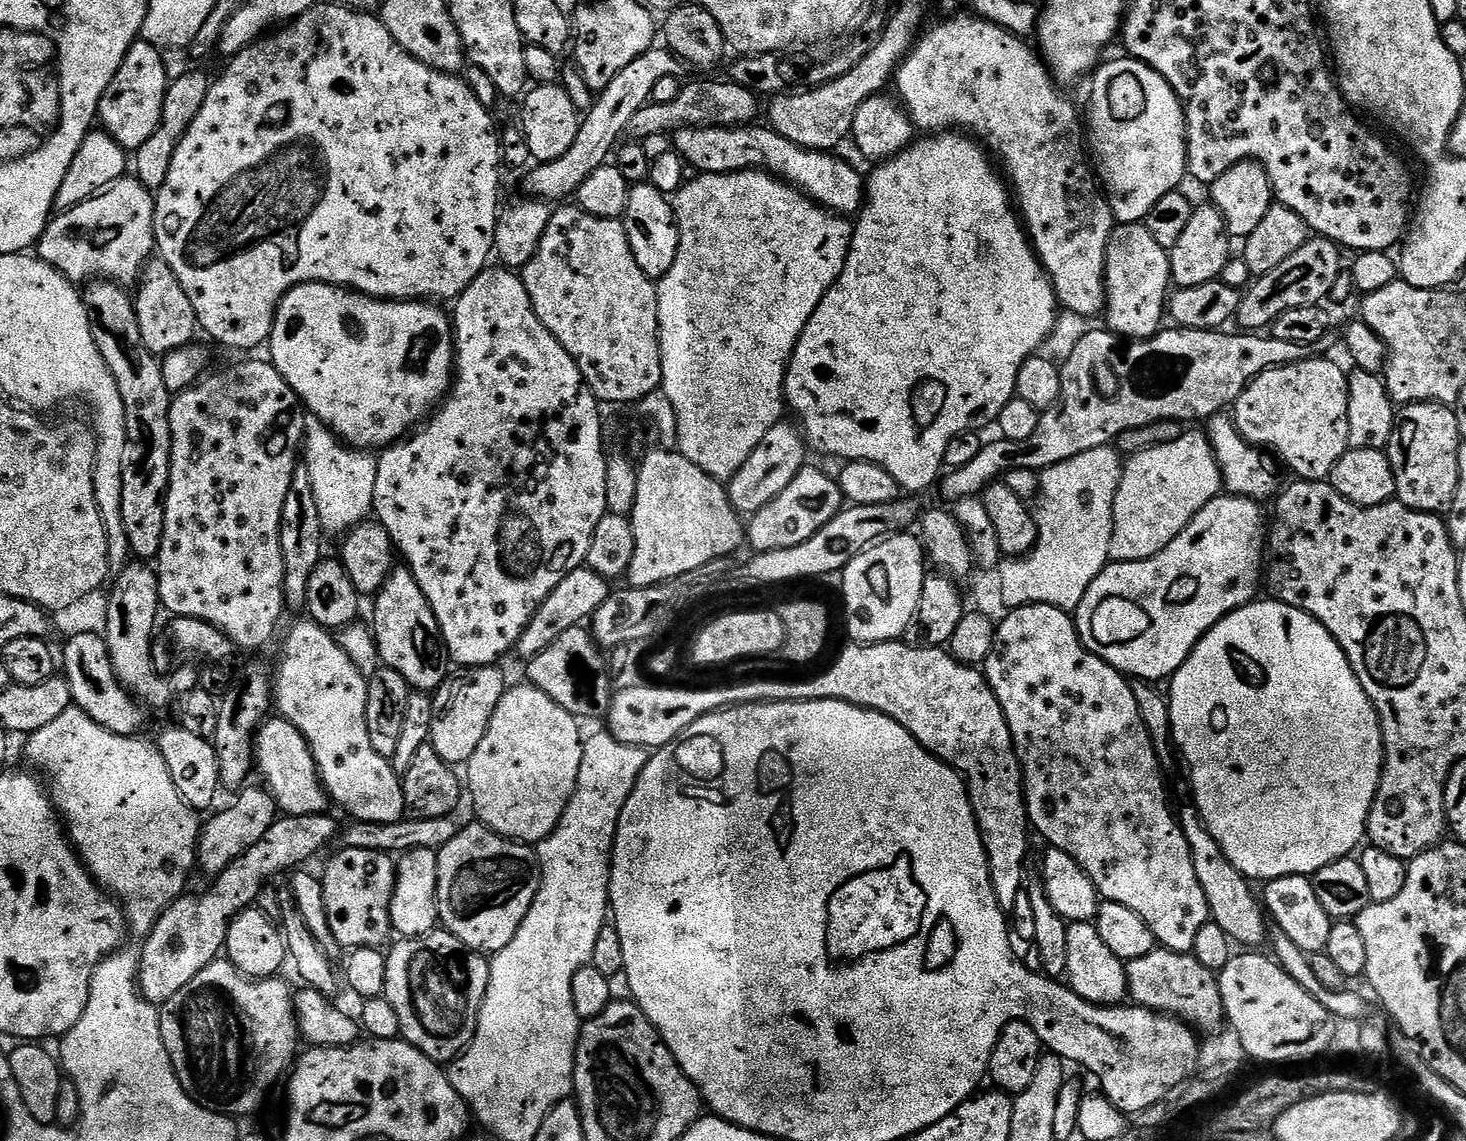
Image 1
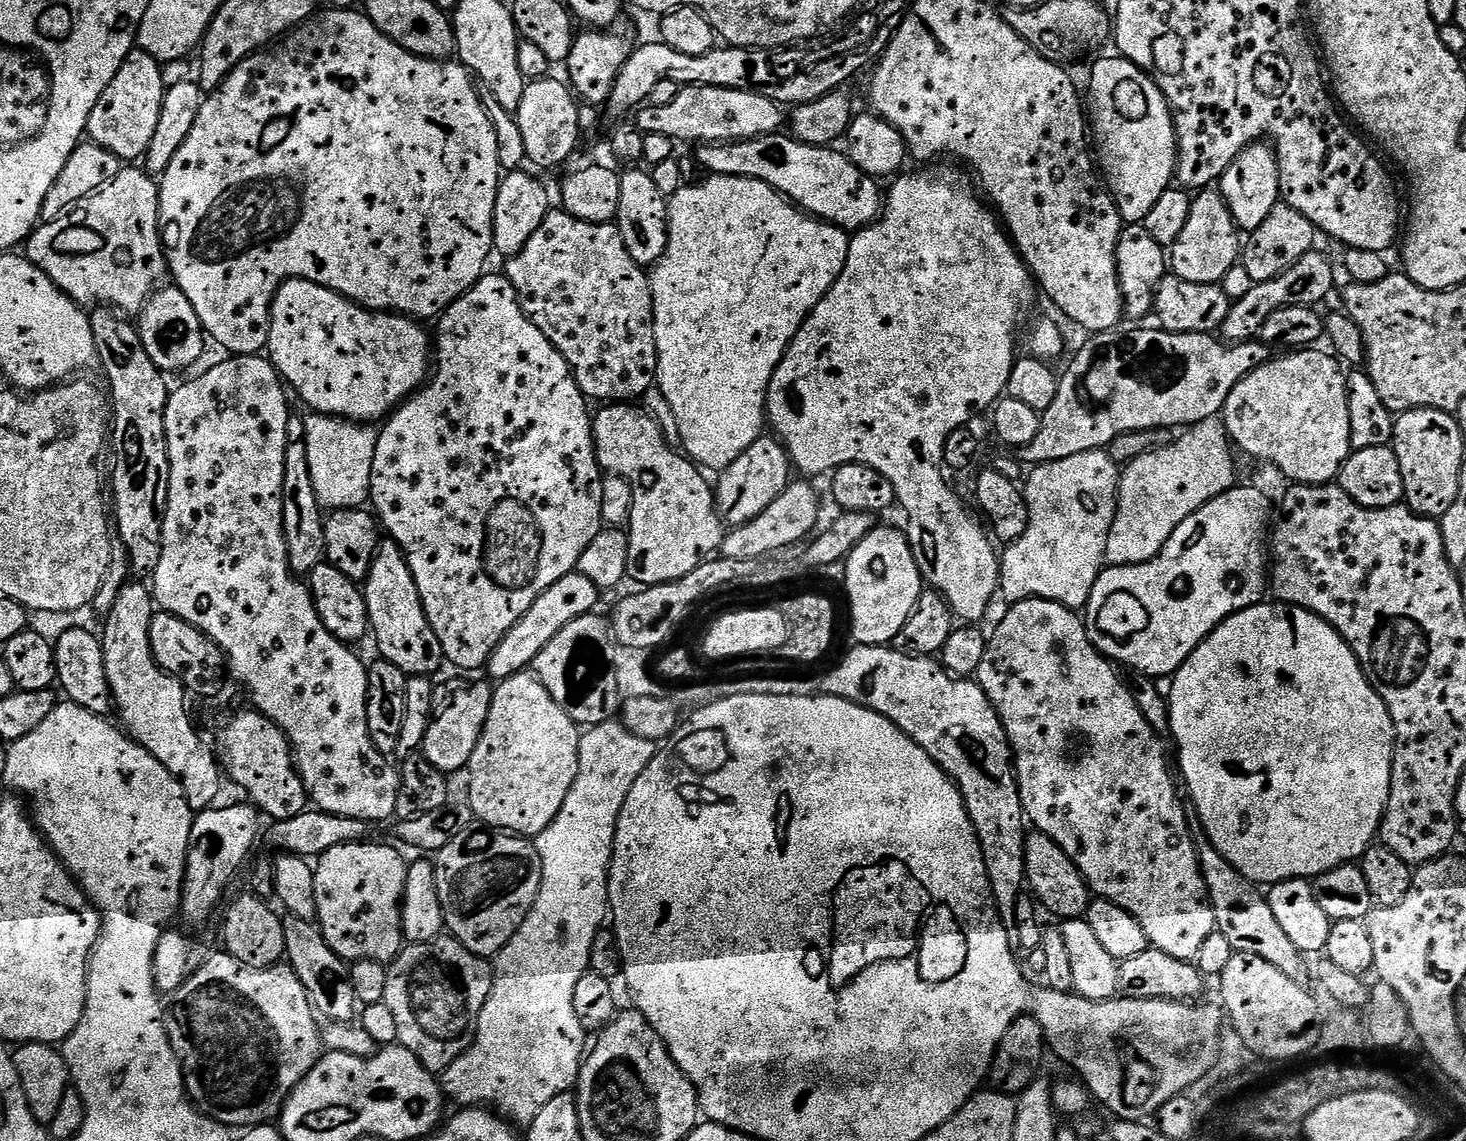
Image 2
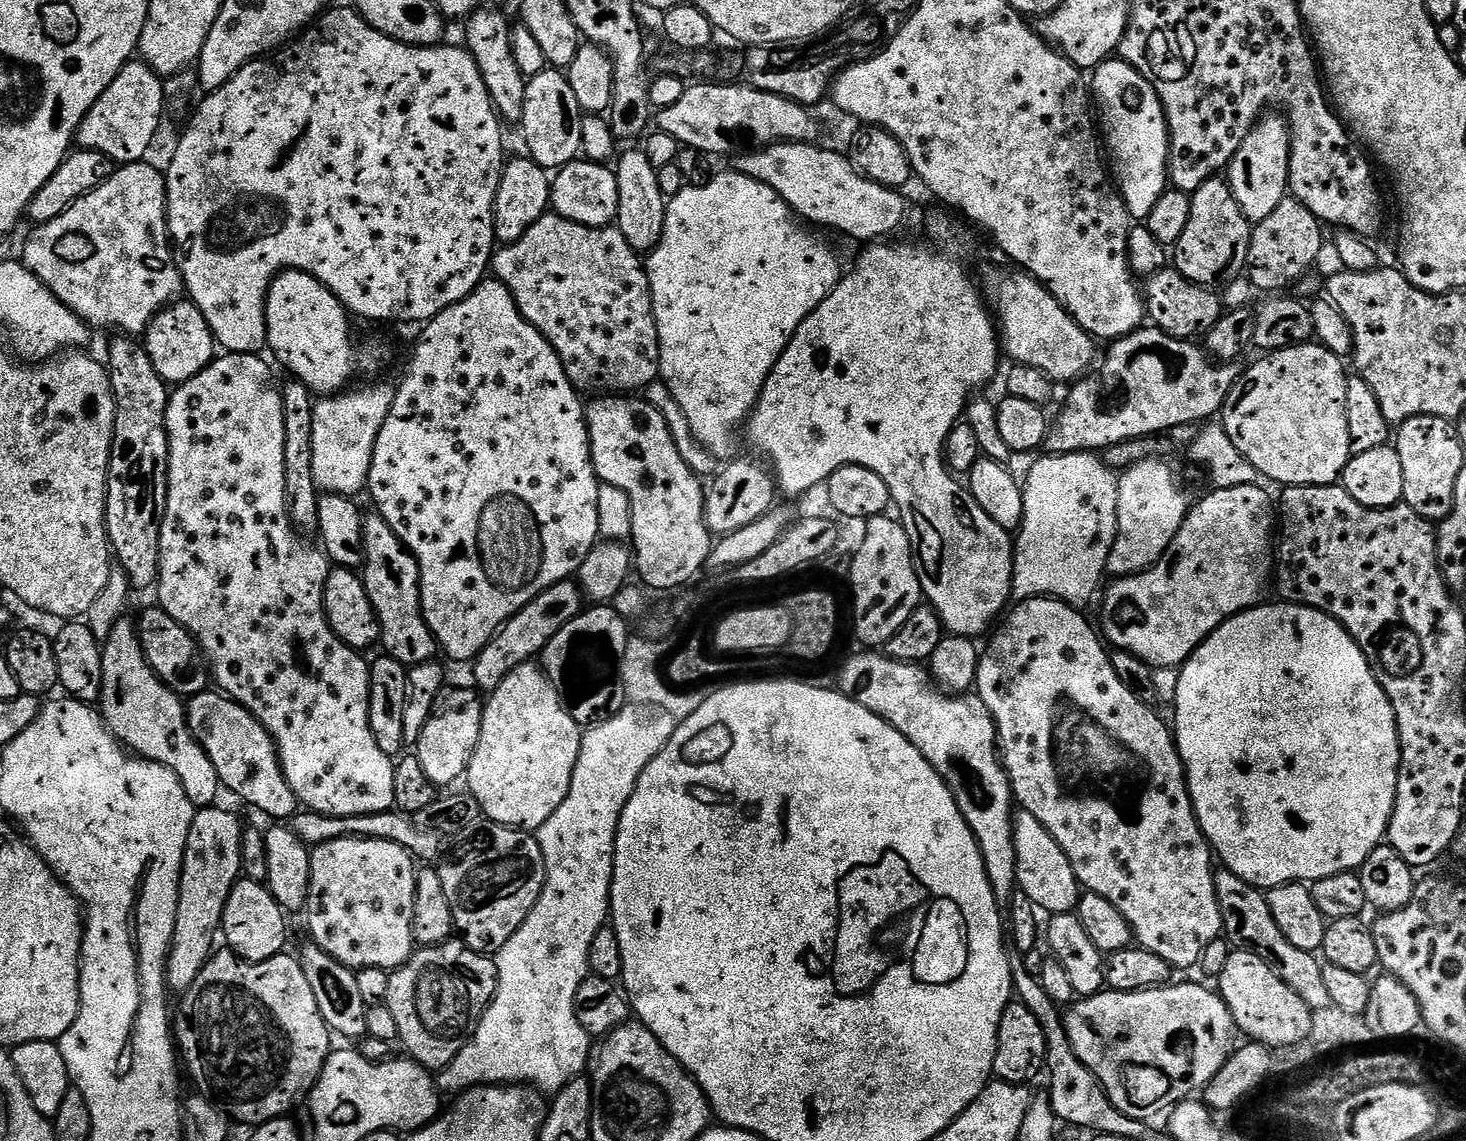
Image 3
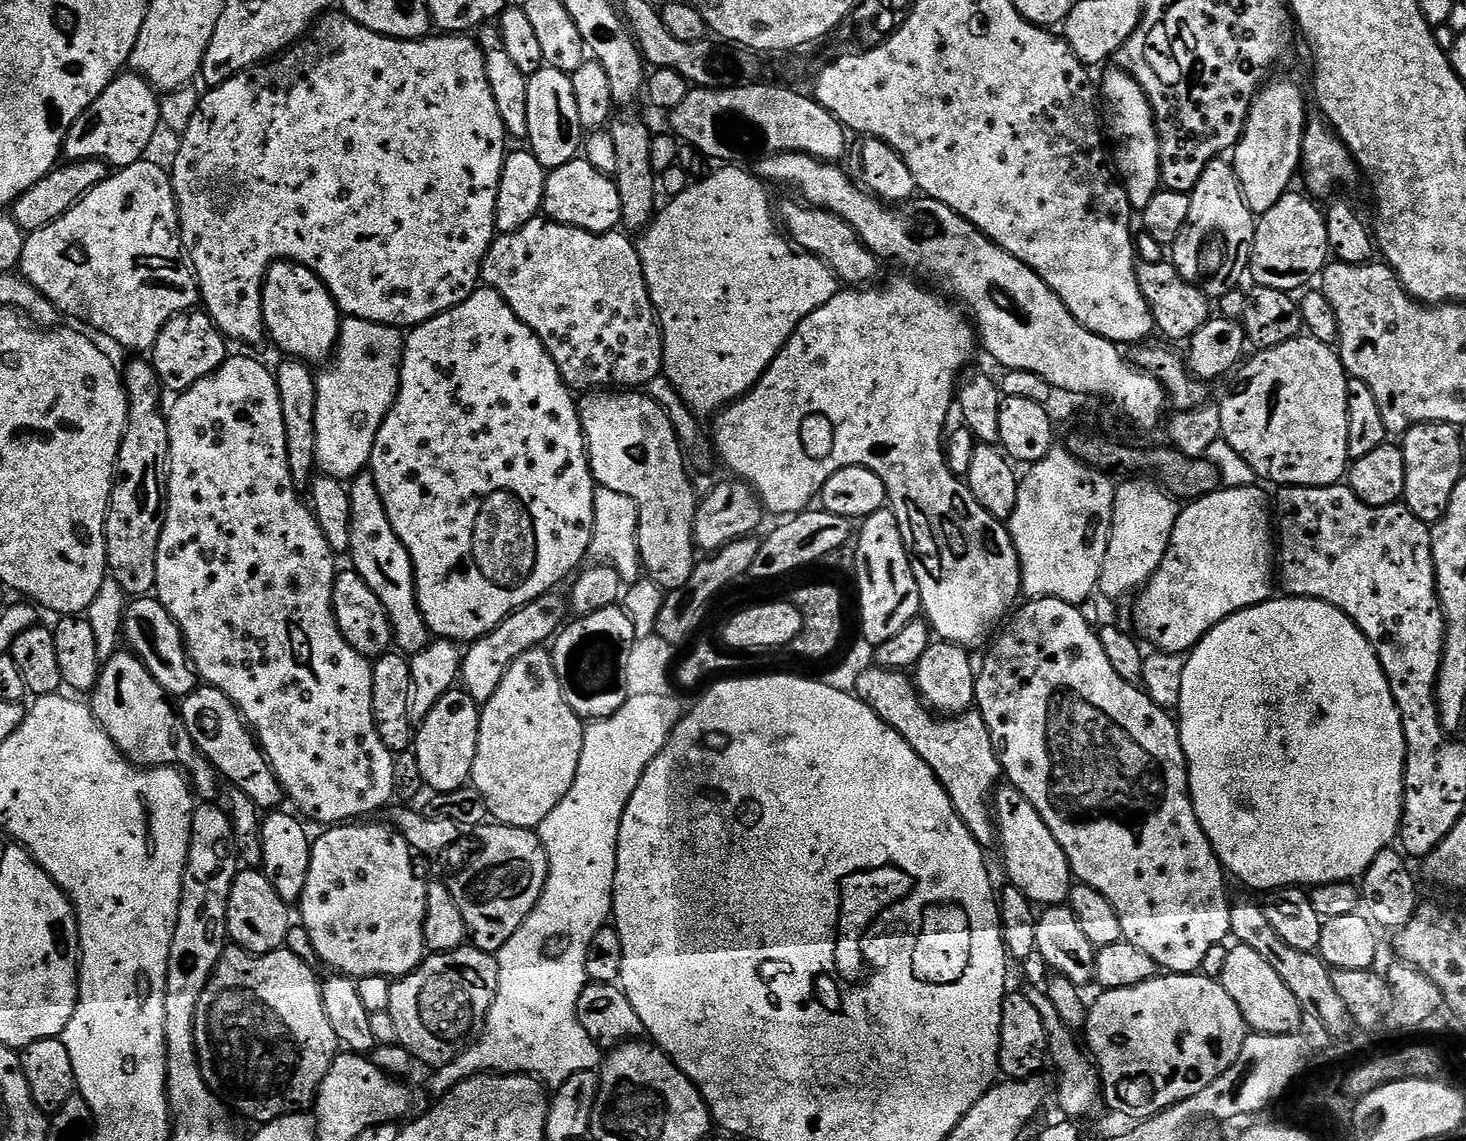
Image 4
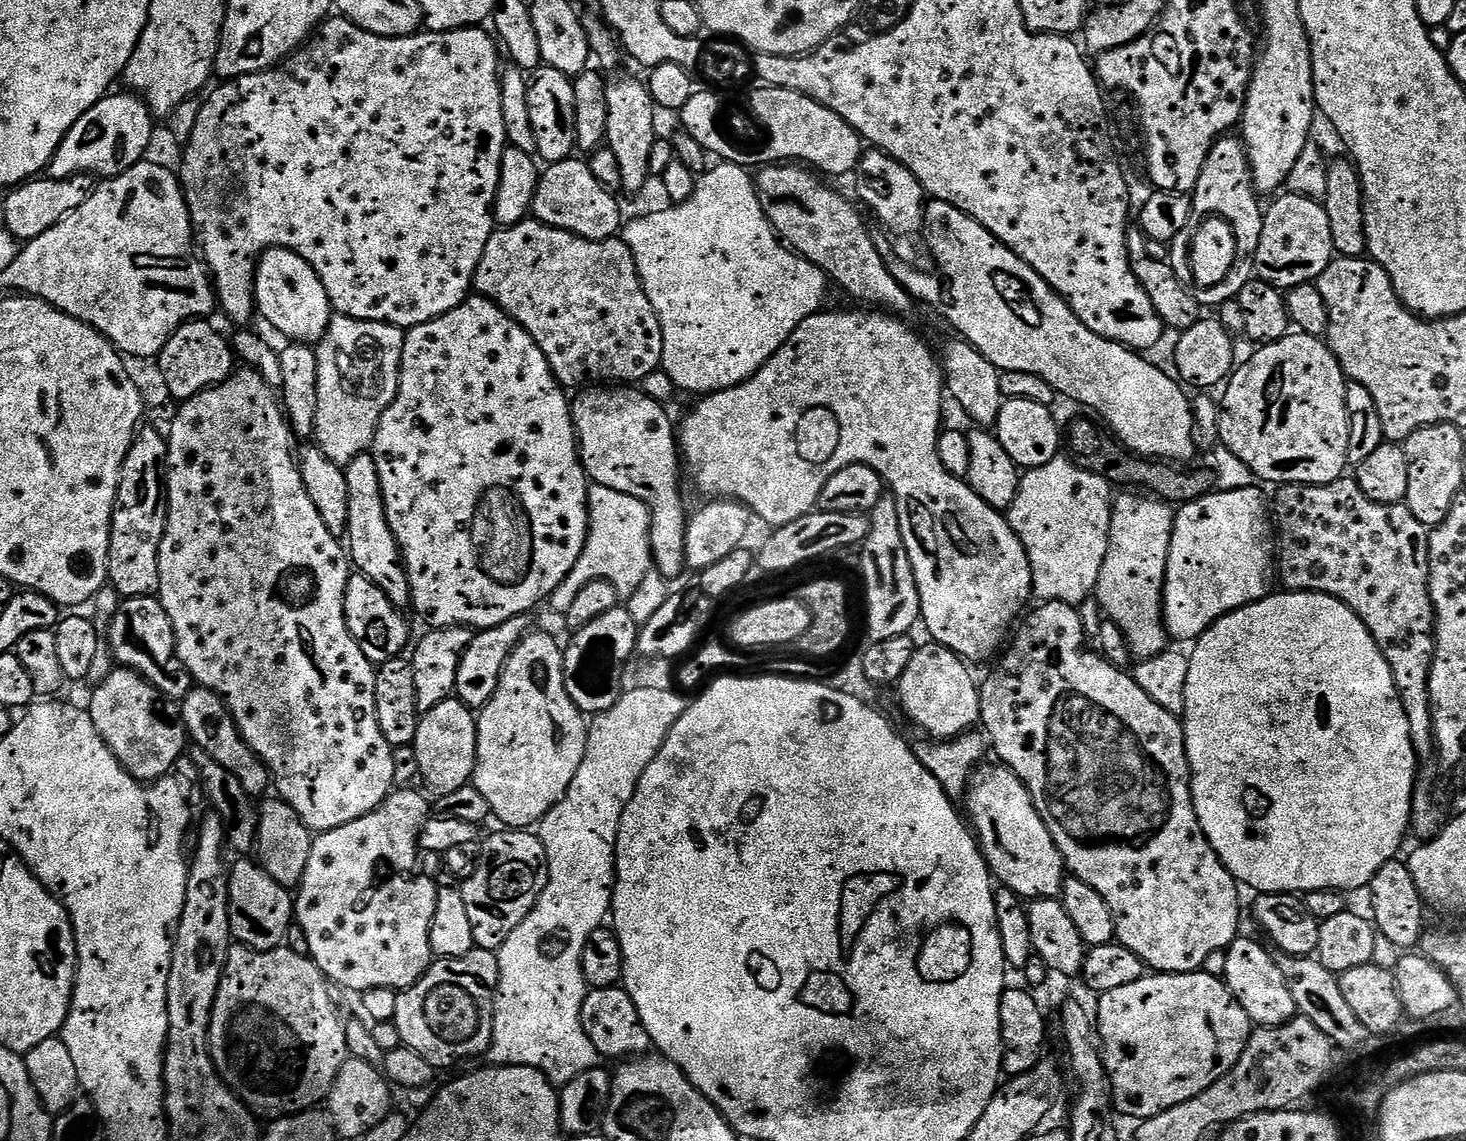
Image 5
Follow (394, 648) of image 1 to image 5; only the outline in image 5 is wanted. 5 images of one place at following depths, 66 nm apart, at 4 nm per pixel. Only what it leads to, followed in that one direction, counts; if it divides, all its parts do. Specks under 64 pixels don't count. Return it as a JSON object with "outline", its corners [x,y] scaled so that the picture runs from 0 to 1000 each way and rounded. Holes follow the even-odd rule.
{"outline":[[[252,398],[241,401],[235,410],[236,430],[239,433],[239,454],[236,467],[236,483],[239,493],[244,497],[245,504],[252,507],[258,517],[266,524],[271,531],[276,531],[280,527],[281,515],[278,512],[278,500],[273,486],[273,477],[270,474],[269,465],[263,454],[263,443],[261,433],[261,422],[258,419],[258,408]]]}

